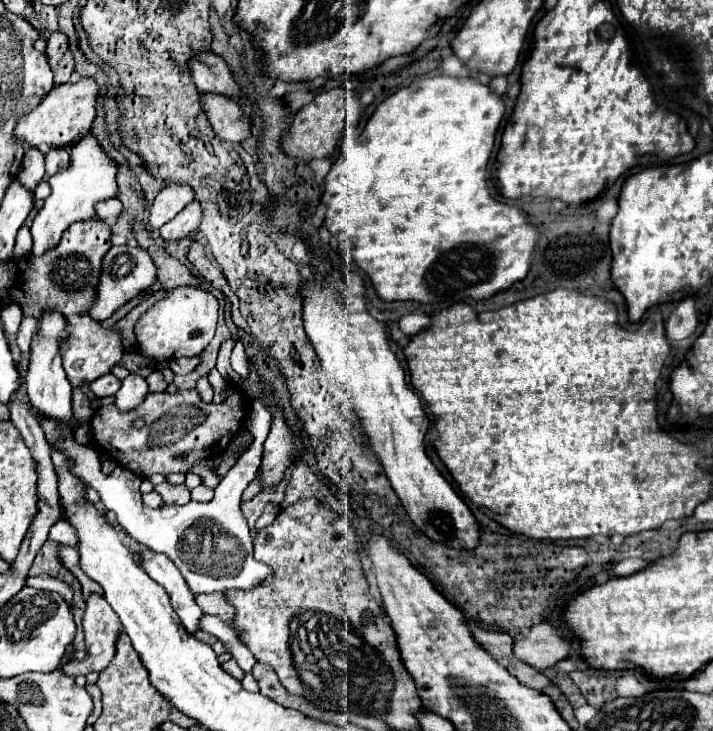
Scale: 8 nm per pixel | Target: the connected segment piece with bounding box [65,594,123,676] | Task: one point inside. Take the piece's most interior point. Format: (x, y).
(102, 629)

